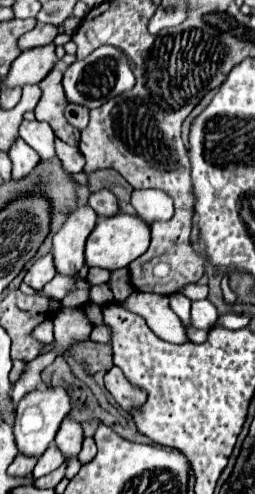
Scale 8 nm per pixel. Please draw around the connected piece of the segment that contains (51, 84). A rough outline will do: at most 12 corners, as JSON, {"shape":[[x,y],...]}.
{"shape":[[62,70],[42,82],[36,120],[48,122],[56,138],[78,146],[80,130],[64,118],[68,106]]}

